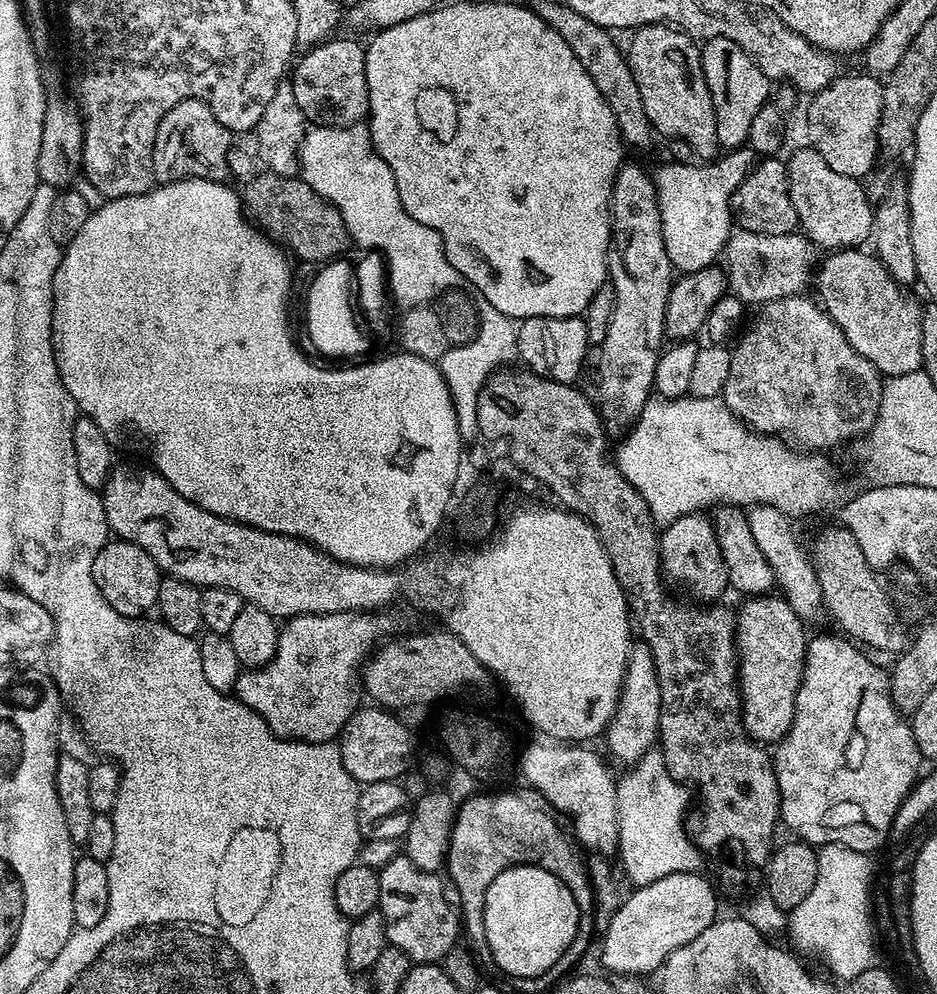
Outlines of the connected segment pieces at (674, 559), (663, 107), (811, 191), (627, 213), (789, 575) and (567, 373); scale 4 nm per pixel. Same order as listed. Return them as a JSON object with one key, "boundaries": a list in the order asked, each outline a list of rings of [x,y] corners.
{"boundaries":[[[[691,512],[670,522],[659,533],[660,566],[669,581],[677,580],[696,602],[716,602],[724,591],[729,591],[726,562],[722,562],[722,550],[716,541],[716,525],[707,515]]],[[[646,24],[631,33],[632,41],[626,44],[628,65],[634,74],[634,82],[638,82],[638,94],[642,94],[642,106],[646,106],[646,118],[650,118],[653,133],[669,136],[681,145],[693,148],[700,158],[712,158],[717,155],[718,126],[714,118],[714,102],[710,90],[706,86],[706,78],[702,70],[700,57],[701,45],[692,37],[667,24]]],[[[811,146],[800,148],[792,157],[787,157],[788,185],[790,186],[790,202],[794,202],[794,210],[798,228],[807,236],[817,249],[843,250],[856,248],[872,235],[872,218],[874,204],[864,193],[864,188],[855,176],[838,174],[826,163],[822,154],[815,152]]],[[[631,162],[620,165],[614,178],[608,213],[612,215],[612,237],[608,243],[608,280],[614,286],[614,314],[610,314],[610,330],[606,330],[606,338],[598,345],[600,396],[604,399],[602,416],[607,427],[624,430],[640,415],[641,409],[654,392],[654,370],[666,344],[664,315],[668,295],[674,283],[674,269],[663,242],[662,218],[659,216],[655,182],[648,172],[644,173],[638,165]]],[[[754,504],[747,509],[748,525],[750,526],[750,534],[754,534],[754,542],[758,542],[758,550],[762,550],[766,562],[770,562],[770,566],[776,575],[776,583],[779,591],[782,593],[789,606],[794,609],[800,616],[801,620],[811,621],[811,616],[816,616],[822,612],[824,608],[824,595],[822,594],[822,586],[818,582],[818,574],[816,573],[816,565],[812,563],[809,553],[800,549],[800,544],[796,541],[796,536],[792,533],[793,517],[786,515],[782,510],[778,510],[774,506],[766,506],[765,504]]],[[[535,316],[519,321],[516,330],[516,350],[523,367],[538,376],[559,384],[572,384],[584,368],[590,345],[586,326],[580,316]]]]}

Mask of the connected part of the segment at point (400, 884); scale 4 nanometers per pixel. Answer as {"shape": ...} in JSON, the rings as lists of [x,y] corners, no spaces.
{"shape":[[[403,854],[382,866],[378,875],[378,911],[386,922],[389,945],[402,950],[402,954],[406,954],[413,965],[440,964],[444,955],[457,947],[459,940],[456,939],[462,936],[462,920],[450,896],[448,901],[444,893],[445,881],[440,881],[441,877],[435,872],[418,870],[418,866],[414,866],[414,862]]]}

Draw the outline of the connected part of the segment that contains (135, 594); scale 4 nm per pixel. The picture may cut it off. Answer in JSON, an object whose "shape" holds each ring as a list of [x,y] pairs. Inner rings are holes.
{"shape":[[[116,538],[103,544],[93,553],[91,562],[91,577],[94,578],[94,584],[98,586],[99,592],[106,600],[107,604],[115,610],[119,616],[128,619],[143,617],[143,613],[149,612],[155,607],[158,596],[158,586],[162,579],[160,568],[152,558],[140,546],[125,540]]]}

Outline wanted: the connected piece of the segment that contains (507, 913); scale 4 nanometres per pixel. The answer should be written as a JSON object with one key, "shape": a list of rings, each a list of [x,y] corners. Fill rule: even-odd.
{"shape":[[[517,864],[514,868],[502,870],[502,874],[490,882],[490,890],[486,890],[484,895],[484,929],[492,955],[491,963],[497,964],[504,971],[505,977],[547,976],[551,973],[554,962],[558,962],[558,958],[562,958],[562,954],[566,954],[574,942],[580,919],[582,913],[578,902],[574,902],[574,894],[570,894],[570,886],[550,874],[550,870],[533,864]]]}

